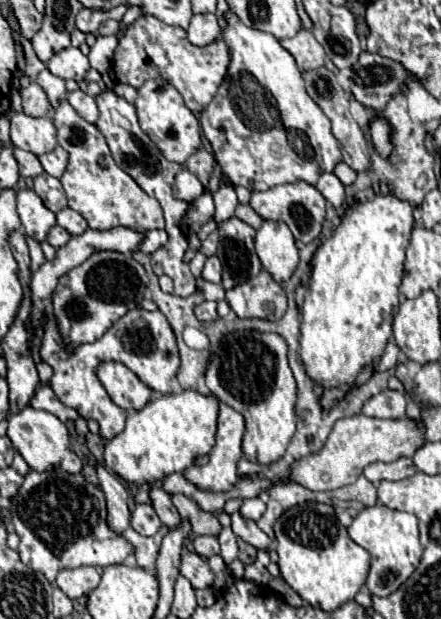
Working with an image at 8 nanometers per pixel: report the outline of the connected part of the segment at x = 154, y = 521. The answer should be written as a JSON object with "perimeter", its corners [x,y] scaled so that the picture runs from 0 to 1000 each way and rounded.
{"perimeter":[[[311,814],[297,830],[297,850],[324,866],[347,866],[365,853],[365,840],[342,814]]]}

